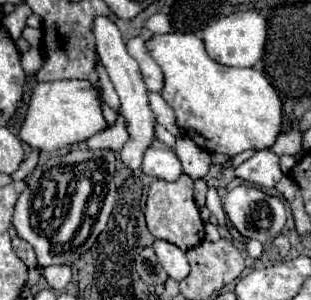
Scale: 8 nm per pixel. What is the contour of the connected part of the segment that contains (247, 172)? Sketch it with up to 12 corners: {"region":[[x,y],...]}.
{"region":[[259,150],[235,176],[273,188],[283,176],[279,156]]}

